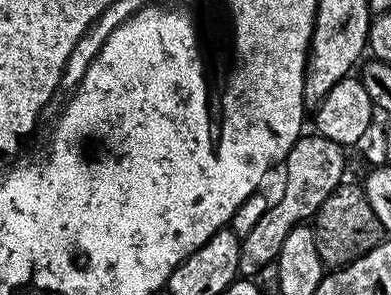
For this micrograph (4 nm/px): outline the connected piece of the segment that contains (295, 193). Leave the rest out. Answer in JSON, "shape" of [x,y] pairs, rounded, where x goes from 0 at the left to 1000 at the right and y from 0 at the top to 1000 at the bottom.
{"shape":[[[785,451],[760,471],[724,549],[729,620],[719,678],[691,692],[657,759],[616,814],[606,915],[619,942],[655,942],[673,905],[706,888],[724,817],[752,766],[788,753],[808,732],[847,647],[880,617],[877,593],[887,566],[882,519],[880,495],[813,451]]]}

